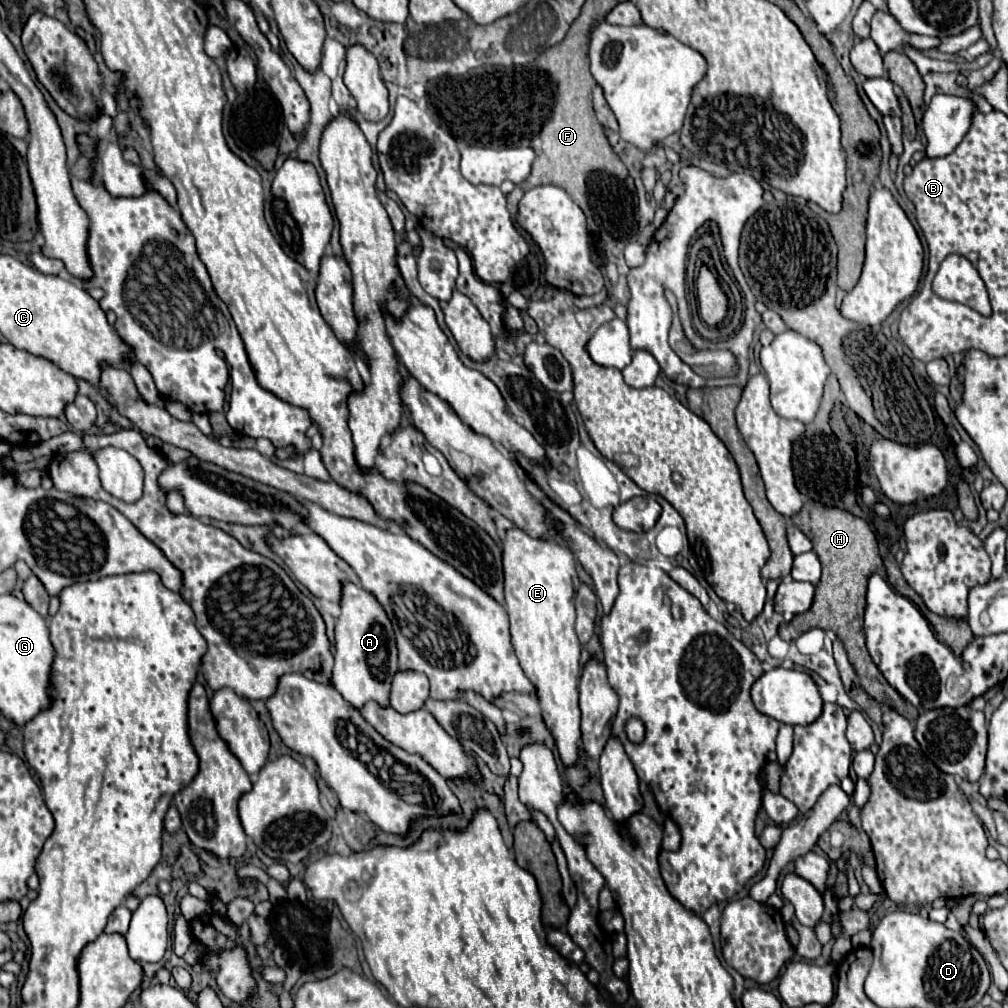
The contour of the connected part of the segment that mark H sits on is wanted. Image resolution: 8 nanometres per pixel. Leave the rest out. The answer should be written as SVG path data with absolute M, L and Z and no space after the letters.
M806 503L800 513L792 517L794 525L800 525L804 529L804 535L812 541L814 553L818 555L822 563L822 579L816 585L816 595L810 611L806 613L806 619L812 627L820 627L826 631L834 631L836 637L844 643L848 659L860 677L860 683L864 691L874 697L878 703L884 703L892 709L896 709L900 715L908 717L908 721L914 721L918 717L918 711L904 699L900 693L888 685L884 675L874 665L868 649L866 639L862 633L862 617L866 607L866 591L868 591L868 577L872 573L884 575L882 557L878 555L878 543L874 537L874 531L870 525L854 517L852 513L838 509L838 507L824 507L816 503Z

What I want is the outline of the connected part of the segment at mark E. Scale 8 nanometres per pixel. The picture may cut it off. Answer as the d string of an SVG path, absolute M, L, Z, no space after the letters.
M512 527L506 531L506 537L502 539L502 565L504 607L510 619L512 647L526 677L536 687L544 721L556 739L562 761L566 765L572 765L580 741L580 643L574 633L576 561L570 549L558 545L554 539L534 539L526 535L522 529Z

